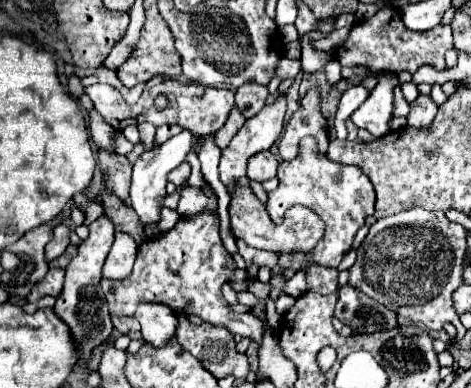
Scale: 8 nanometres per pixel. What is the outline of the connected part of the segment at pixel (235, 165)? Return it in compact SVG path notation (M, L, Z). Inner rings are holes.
M280 98L276 100L272 106L266 106L262 112L258 112L254 118L248 118L246 124L236 132L236 136L232 138L232 142L228 144L228 148L222 150L222 160L220 160L220 180L226 186L228 194L234 194L234 188L238 186L238 178L246 174L246 162L250 156L268 150L274 146L274 142L278 140L280 132L282 132L282 124L284 124L284 114L286 114L286 100Z

